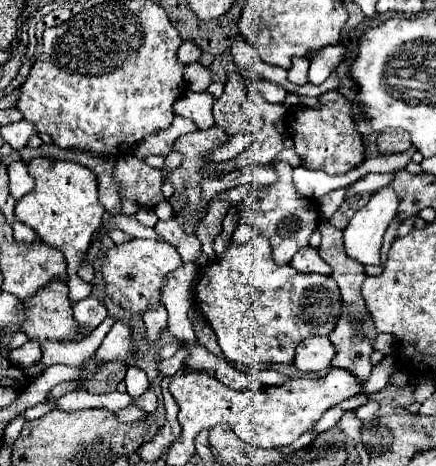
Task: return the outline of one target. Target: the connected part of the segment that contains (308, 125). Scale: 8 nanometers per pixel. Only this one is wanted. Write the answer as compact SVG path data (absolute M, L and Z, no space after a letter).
M329 90L319 96L319 106L297 106L285 114L287 134L295 142L295 152L301 158L301 166L309 170L323 170L327 174L347 174L355 170L367 154L363 134L357 130L353 118L353 104L337 90Z

